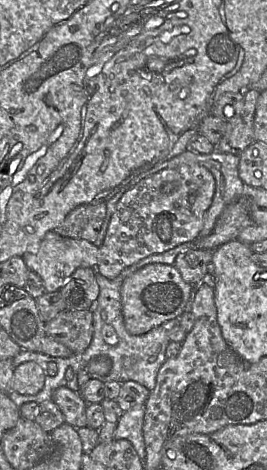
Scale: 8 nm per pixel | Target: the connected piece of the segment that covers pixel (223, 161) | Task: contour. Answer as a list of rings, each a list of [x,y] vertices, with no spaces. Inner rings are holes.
[[[187,149],[181,154],[169,160],[166,160],[164,162],[154,165],[151,169],[140,174],[134,179],[135,181],[139,182],[143,179],[151,177],[152,175],[162,170],[172,169],[172,168],[179,167],[181,165],[189,165],[189,164],[199,164],[204,166],[212,173],[215,179],[216,187],[215,187],[214,197],[210,207],[205,213],[204,224],[202,226],[202,231],[200,233],[200,236],[207,236],[213,230],[216,224],[216,221],[218,220],[218,218],[220,217],[224,209],[233,201],[235,201],[237,198],[244,195],[244,193],[246,192],[247,186],[240,179],[239,173],[238,173],[239,155],[224,153],[218,150],[214,150],[210,154],[199,154],[197,152],[193,152],[192,150]]]

